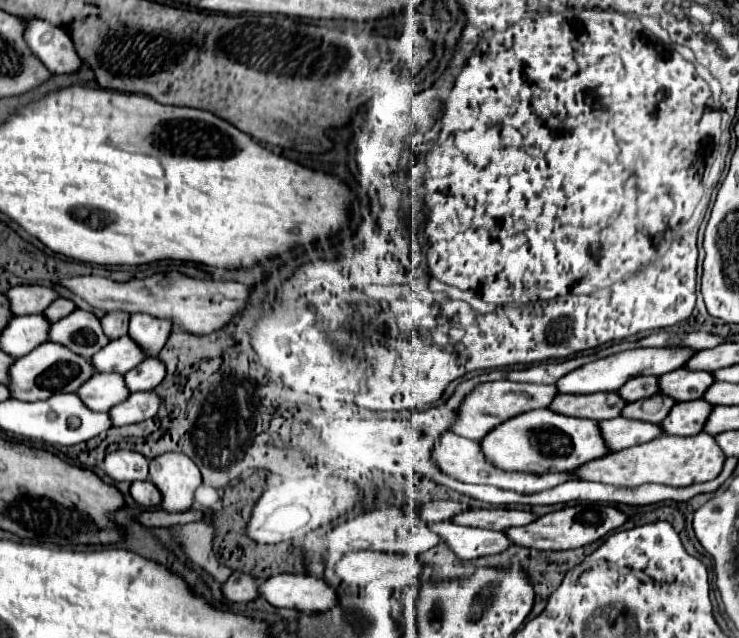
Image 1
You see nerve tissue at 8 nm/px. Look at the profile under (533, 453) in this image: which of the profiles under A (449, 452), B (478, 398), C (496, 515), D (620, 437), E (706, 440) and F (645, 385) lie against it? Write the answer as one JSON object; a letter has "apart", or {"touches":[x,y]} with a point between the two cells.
{"A":{"touches":[515,471]},"B":{"touches":[509,418]},"C":"apart","D":{"touches":[602,438]},"E":{"touches":[589,461]},"F":"apart"}

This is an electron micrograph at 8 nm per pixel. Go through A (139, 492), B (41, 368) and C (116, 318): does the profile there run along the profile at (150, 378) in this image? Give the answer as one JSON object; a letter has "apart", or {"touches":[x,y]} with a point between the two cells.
{"A":"apart","B":"apart","C":"apart"}

